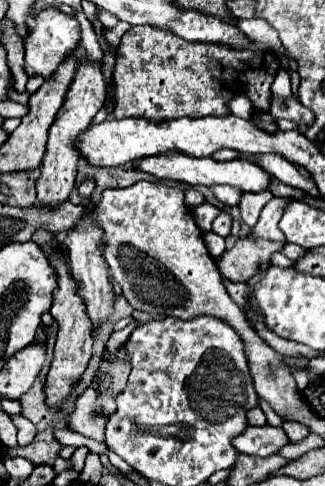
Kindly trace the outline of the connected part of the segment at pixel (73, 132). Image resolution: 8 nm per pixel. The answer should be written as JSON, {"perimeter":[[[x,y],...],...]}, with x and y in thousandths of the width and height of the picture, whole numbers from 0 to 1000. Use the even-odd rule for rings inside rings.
{"perimeter":[[[262,115],[243,128],[231,165],[206,189],[206,202],[175,230],[175,243],[151,267],[151,292],[145,292],[145,313],[126,333],[126,362],[114,370],[114,420],[126,424],[169,424],[182,416],[200,416],[212,395],[231,383],[231,362],[237,362],[237,333],[249,325],[237,309],[237,284],[268,259],[280,255],[286,239],[317,222],[323,210],[323,165],[311,152],[311,132],[274,128]]]}

